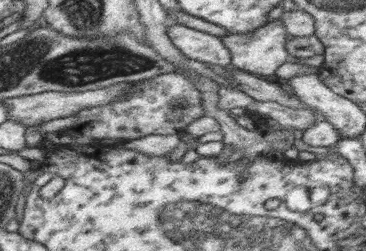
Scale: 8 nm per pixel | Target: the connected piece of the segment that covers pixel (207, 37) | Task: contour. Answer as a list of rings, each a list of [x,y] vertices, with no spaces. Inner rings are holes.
[[[171,23],[166,29],[173,45],[189,59],[219,64],[222,67],[231,63],[230,51],[220,37],[180,24]]]

